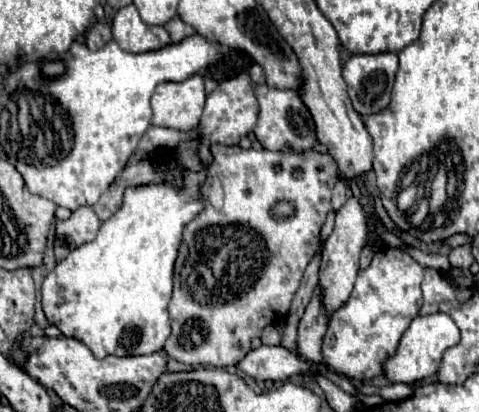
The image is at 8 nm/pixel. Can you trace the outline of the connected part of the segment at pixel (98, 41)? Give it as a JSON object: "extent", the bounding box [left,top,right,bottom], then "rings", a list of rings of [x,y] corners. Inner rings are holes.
{"extent":[86,23,112,51],"rings":[[[96,23],[88,29],[86,33],[86,45],[96,51],[100,47],[104,47],[104,43],[108,43],[112,39],[112,33],[110,33],[110,27],[106,23]]]}

